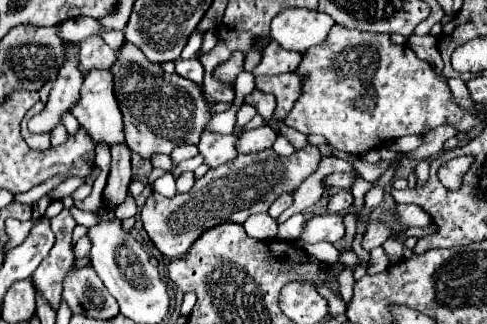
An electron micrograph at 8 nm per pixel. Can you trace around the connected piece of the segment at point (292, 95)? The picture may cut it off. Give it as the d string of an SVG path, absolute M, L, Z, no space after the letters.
M295 73L287 75L271 75L271 77L255 77L255 87L265 93L273 93L277 97L275 115L283 119L301 93L301 79Z

